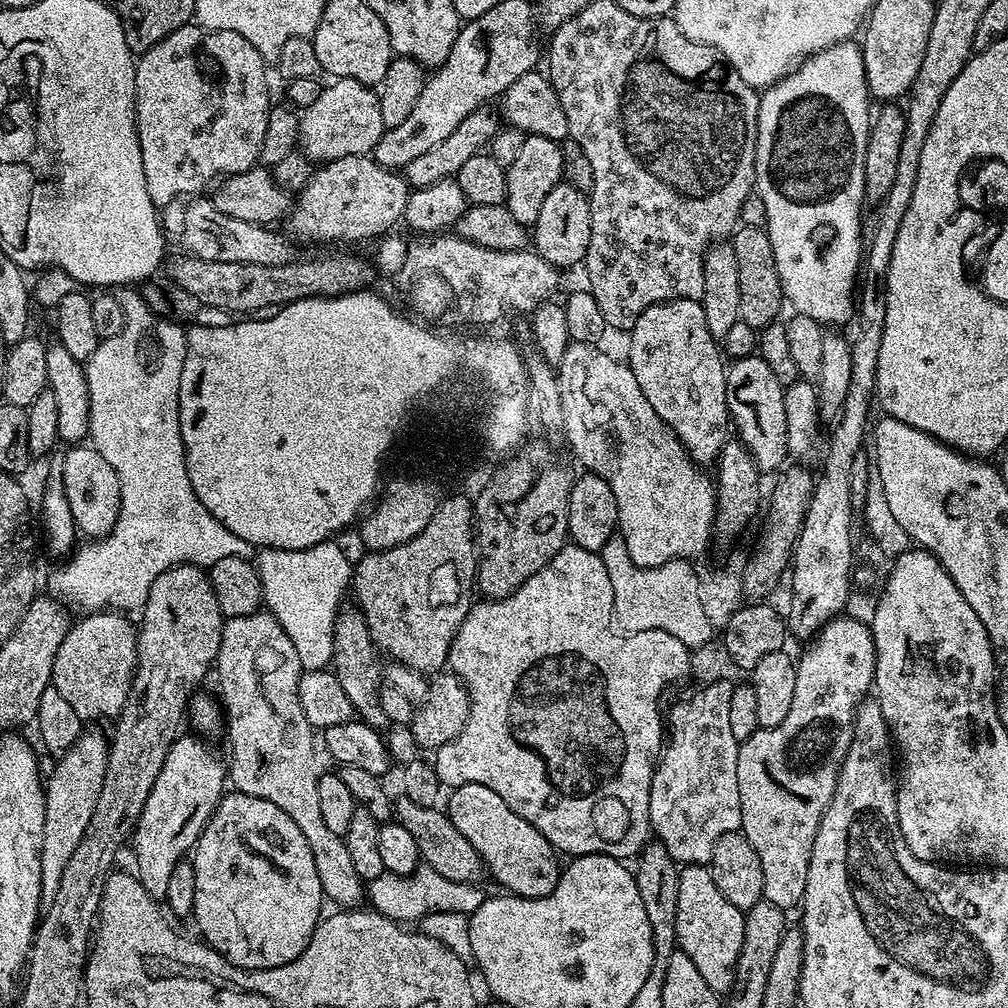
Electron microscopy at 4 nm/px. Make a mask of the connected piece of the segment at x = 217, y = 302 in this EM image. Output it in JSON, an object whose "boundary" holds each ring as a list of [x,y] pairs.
{"boundary":[[[180,254],[180,257],[167,263],[168,274],[171,280],[188,295],[198,301],[201,307],[214,307],[235,314],[252,314],[263,306],[278,305],[283,307],[294,301],[304,300],[306,297],[338,297],[351,292],[354,287],[370,280],[370,268],[356,260],[335,260],[332,254],[325,258],[312,261],[290,263],[279,266],[261,266],[258,263],[210,262],[209,259],[199,259],[191,254]]]}

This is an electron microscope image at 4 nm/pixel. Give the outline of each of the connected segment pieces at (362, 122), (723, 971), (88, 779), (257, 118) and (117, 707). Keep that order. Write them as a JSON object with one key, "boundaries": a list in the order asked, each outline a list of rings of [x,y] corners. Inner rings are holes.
{"boundaries":[[[[333,79],[321,87],[314,103],[300,112],[299,151],[313,162],[327,162],[347,156],[366,156],[382,138],[382,106],[375,87],[357,80]]],[[[690,864],[681,867],[679,875],[676,922],[676,943],[679,951],[688,955],[694,966],[698,966],[698,971],[702,973],[702,979],[710,985],[710,990],[727,994],[732,990],[732,983],[736,978],[736,963],[742,950],[744,912],[738,906],[730,906],[730,902],[726,902],[722,890],[714,886],[711,871],[705,865]]],[[[81,731],[74,746],[61,755],[53,765],[45,783],[46,819],[43,822],[42,836],[42,894],[39,895],[39,908],[43,912],[50,909],[61,886],[62,873],[66,863],[73,857],[78,842],[90,824],[106,776],[106,762],[109,761],[110,740],[100,732]]],[[[195,22],[183,24],[174,34],[166,34],[162,42],[150,46],[150,50],[139,53],[136,60],[136,129],[138,130],[138,142],[142,150],[142,170],[146,170],[146,186],[150,190],[153,202],[158,206],[164,206],[172,200],[172,196],[184,196],[192,198],[200,192],[212,179],[234,174],[242,174],[246,170],[257,167],[260,159],[260,147],[262,138],[266,138],[266,122],[268,121],[268,72],[265,60],[242,38],[242,34],[234,34],[234,30],[218,30],[209,32],[207,28],[201,28]]],[[[101,610],[81,615],[80,621],[69,627],[66,638],[62,638],[62,646],[58,646],[58,654],[54,654],[54,670],[51,687],[66,698],[66,703],[78,714],[81,722],[88,720],[104,720],[107,716],[116,718],[124,711],[128,695],[132,689],[132,679],[136,673],[136,642],[138,628],[127,620],[127,615],[116,610]]]]}

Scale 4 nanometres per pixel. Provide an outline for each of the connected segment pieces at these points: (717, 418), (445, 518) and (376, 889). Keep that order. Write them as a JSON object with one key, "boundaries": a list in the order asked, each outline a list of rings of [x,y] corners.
{"boundaries":[[[[667,300],[661,304],[650,306],[646,310],[642,310],[638,322],[630,329],[630,336],[632,336],[632,341],[628,344],[626,363],[631,368],[634,378],[638,378],[638,386],[642,386],[642,394],[646,394],[646,402],[650,402],[650,406],[654,406],[654,414],[658,414],[658,418],[662,418],[664,425],[671,428],[673,434],[680,439],[682,446],[688,451],[688,455],[696,461],[697,465],[715,465],[716,461],[720,459],[720,451],[724,441],[729,439],[730,436],[730,417],[726,406],[726,360],[722,355],[721,345],[712,337],[710,330],[706,330],[706,314],[702,314],[700,301]]],[[[459,494],[448,495],[444,501],[437,503],[434,510],[434,518],[430,518],[430,522],[426,522],[426,530],[422,530],[422,534],[418,534],[414,538],[410,538],[410,542],[402,542],[393,548],[387,548],[385,552],[365,551],[364,557],[354,564],[352,573],[351,591],[356,591],[354,597],[355,603],[362,610],[362,614],[368,623],[368,629],[372,635],[373,642],[376,643],[377,649],[381,653],[389,652],[391,659],[397,664],[405,664],[414,670],[425,674],[436,674],[441,671],[448,663],[448,655],[450,654],[450,646],[454,642],[454,638],[458,634],[458,630],[462,626],[462,622],[466,618],[466,614],[471,610],[474,597],[474,589],[476,588],[476,561],[478,559],[478,545],[474,535],[474,500],[470,495],[458,496]]],[[[421,866],[408,876],[384,871],[378,878],[367,881],[366,898],[370,903],[371,911],[380,912],[386,918],[397,922],[409,922],[408,920],[419,922],[427,915],[439,914],[443,911],[471,914],[474,910],[478,910],[478,906],[482,906],[486,898],[486,892],[480,887],[479,883],[459,884],[444,878],[430,867]]]]}

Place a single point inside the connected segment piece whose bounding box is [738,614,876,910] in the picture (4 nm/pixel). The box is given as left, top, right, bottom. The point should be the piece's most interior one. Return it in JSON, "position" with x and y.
{"position":[787,775]}

